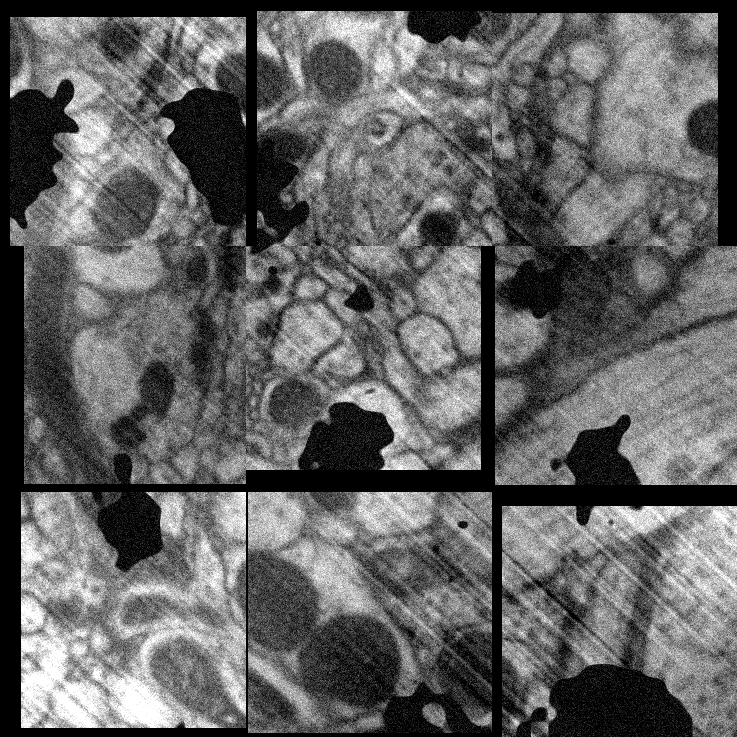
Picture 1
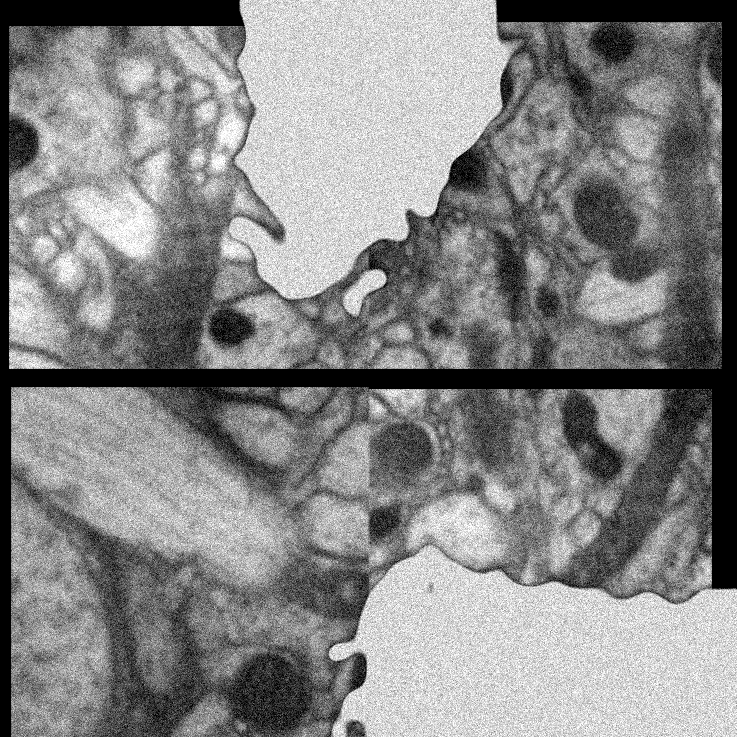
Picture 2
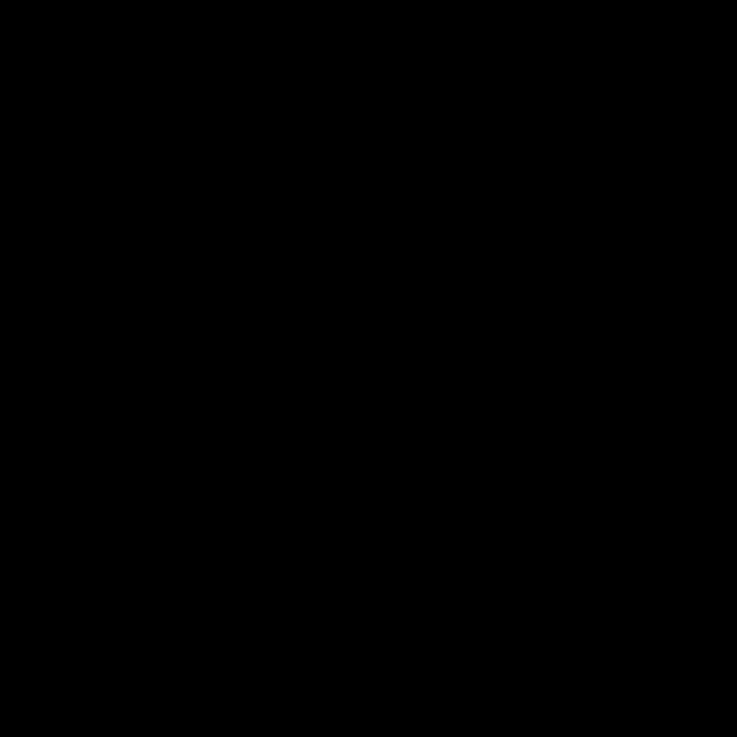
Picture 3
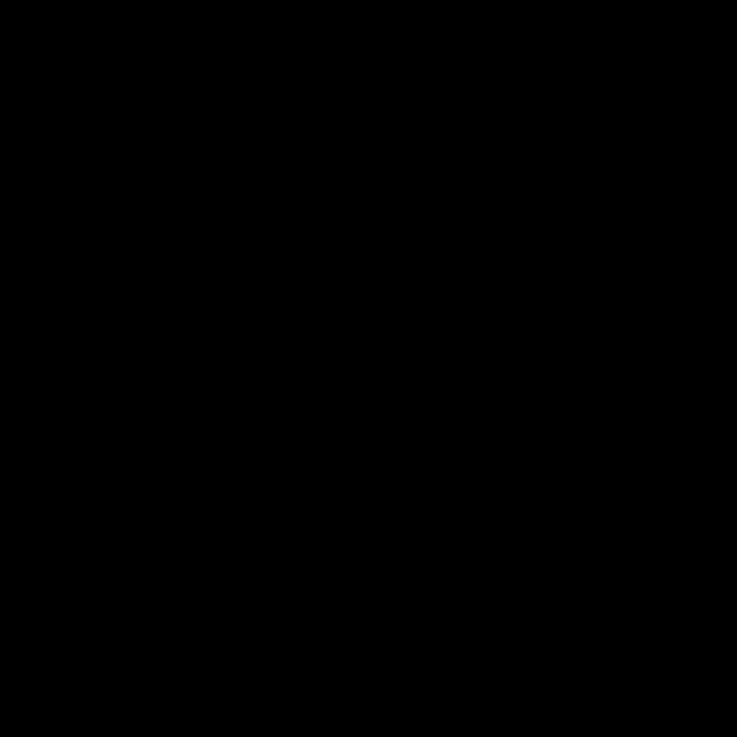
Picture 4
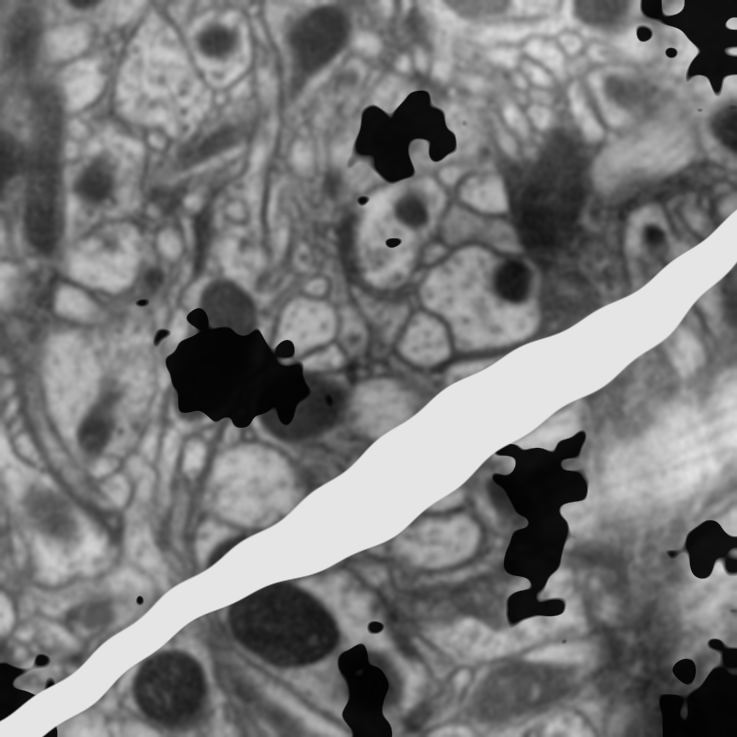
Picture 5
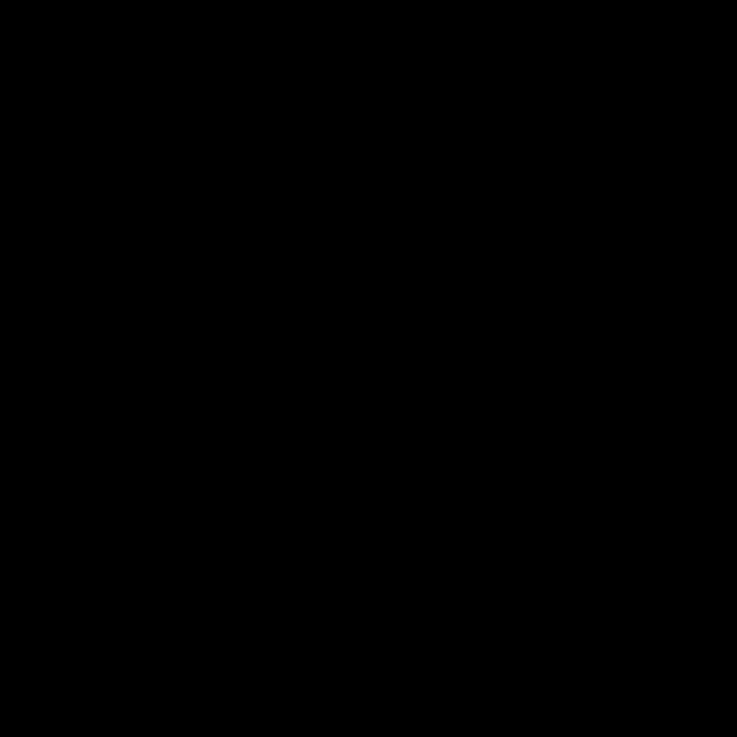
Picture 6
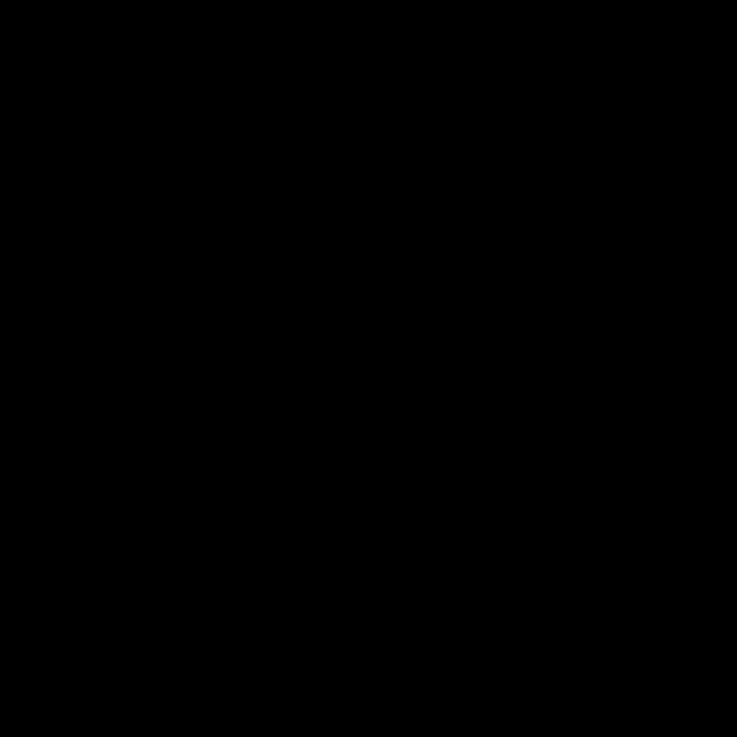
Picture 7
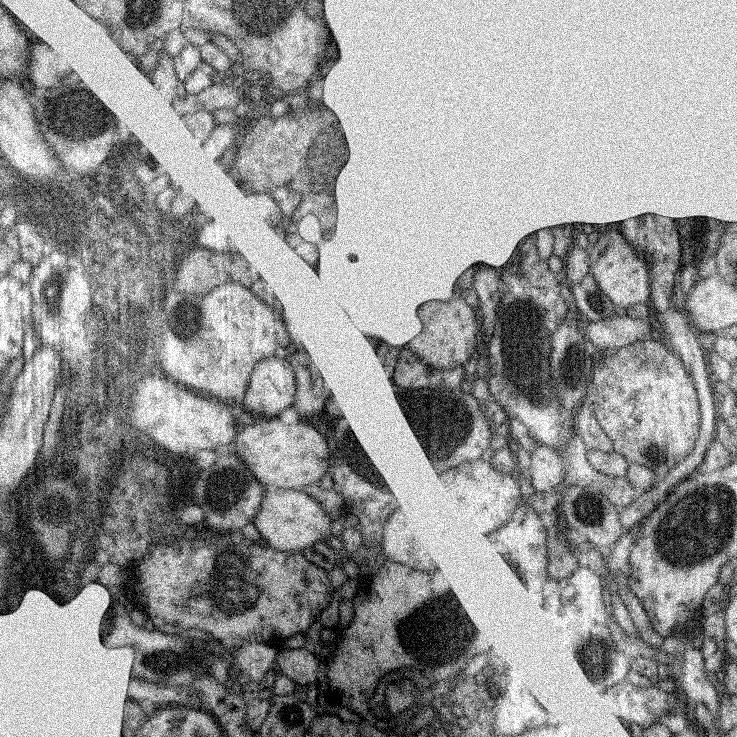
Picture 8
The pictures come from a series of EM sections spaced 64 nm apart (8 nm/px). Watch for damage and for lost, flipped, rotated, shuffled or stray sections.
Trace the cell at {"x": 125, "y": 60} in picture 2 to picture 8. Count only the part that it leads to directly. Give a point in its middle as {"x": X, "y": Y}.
{"x": 48, "y": 65}

